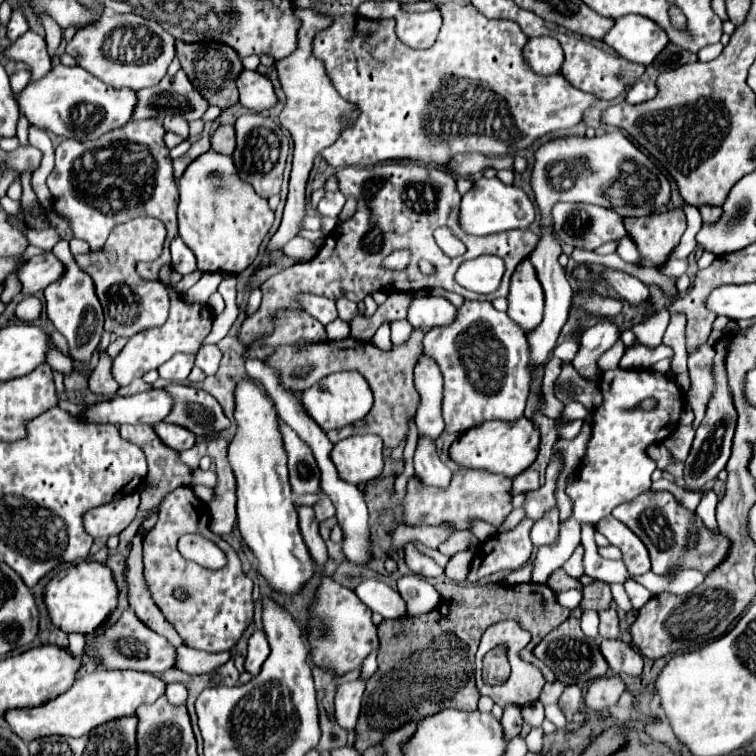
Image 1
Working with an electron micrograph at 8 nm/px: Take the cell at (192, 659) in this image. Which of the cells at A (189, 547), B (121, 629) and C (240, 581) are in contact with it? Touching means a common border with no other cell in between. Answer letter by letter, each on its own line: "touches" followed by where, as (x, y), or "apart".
A: apart
B: touches (175, 656)
C: touches (205, 650)

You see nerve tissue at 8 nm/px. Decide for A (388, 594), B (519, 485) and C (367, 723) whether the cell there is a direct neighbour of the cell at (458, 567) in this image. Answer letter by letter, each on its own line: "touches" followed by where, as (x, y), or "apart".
A: apart
B: apart
C: touches (455, 581)

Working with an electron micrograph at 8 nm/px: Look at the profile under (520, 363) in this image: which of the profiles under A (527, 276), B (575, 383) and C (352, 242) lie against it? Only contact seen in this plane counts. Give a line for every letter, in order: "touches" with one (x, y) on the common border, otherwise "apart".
A: touches (515, 323)
B: apart
C: touches (478, 300)

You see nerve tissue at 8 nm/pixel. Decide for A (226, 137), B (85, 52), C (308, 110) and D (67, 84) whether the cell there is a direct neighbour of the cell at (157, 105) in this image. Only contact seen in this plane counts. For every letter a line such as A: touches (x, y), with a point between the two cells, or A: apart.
A: apart
B: touches (153, 85)
C: apart
D: touches (135, 105)

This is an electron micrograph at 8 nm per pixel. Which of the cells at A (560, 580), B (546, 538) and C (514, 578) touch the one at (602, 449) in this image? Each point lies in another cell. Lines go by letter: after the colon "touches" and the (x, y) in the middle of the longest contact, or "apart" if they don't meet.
A: touches (551, 574)
B: touches (555, 542)
C: touches (531, 570)

